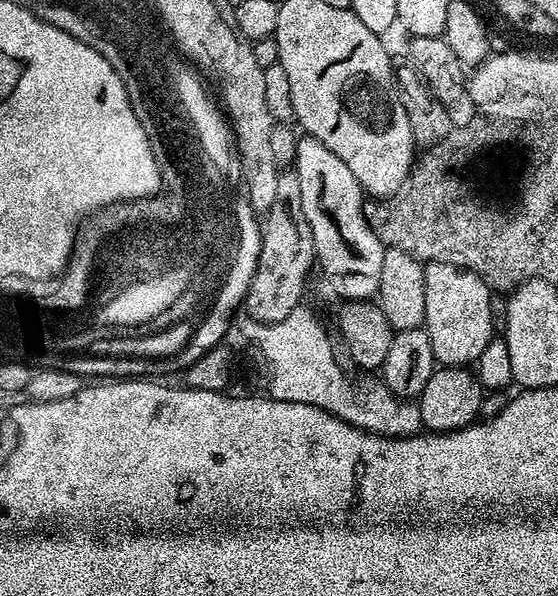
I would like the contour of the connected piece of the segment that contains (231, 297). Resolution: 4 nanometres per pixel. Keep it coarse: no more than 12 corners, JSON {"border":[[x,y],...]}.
{"border":[[236,249],[228,285],[199,318],[192,338],[152,358],[153,378],[199,366],[241,312],[258,255]]}

